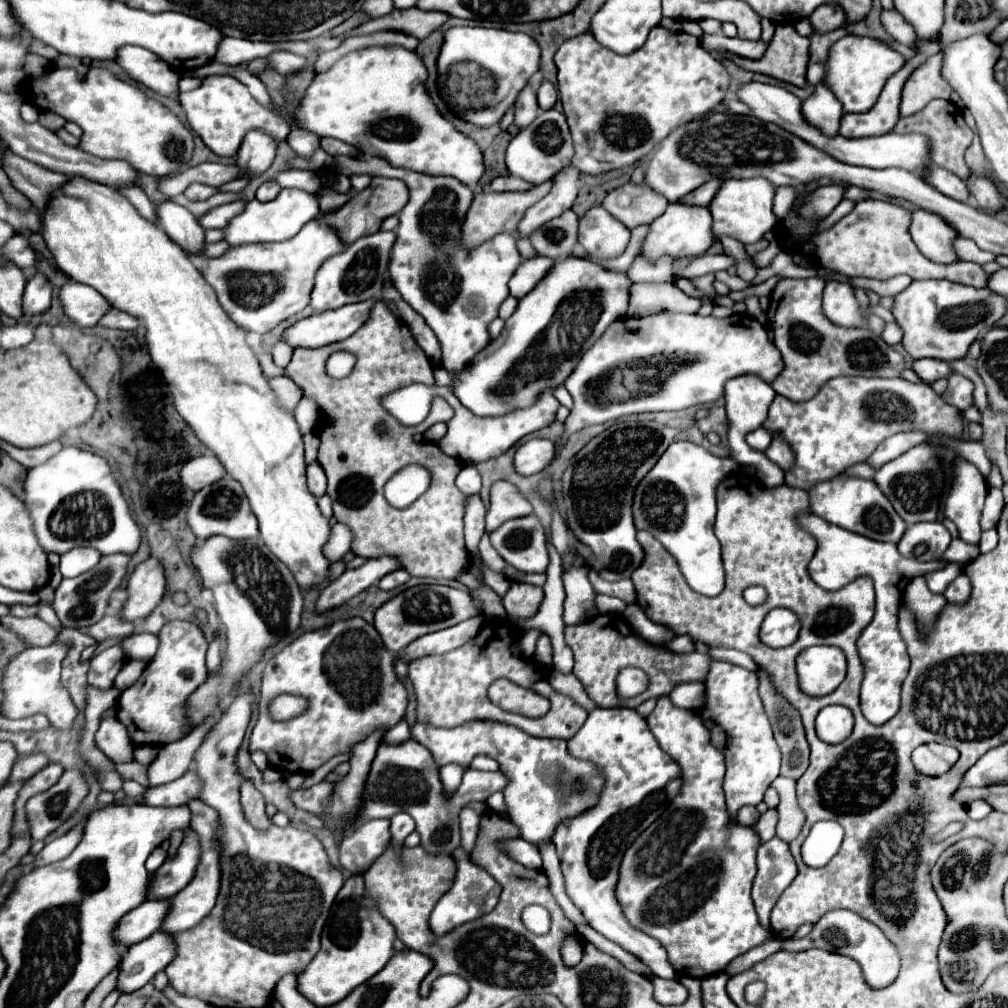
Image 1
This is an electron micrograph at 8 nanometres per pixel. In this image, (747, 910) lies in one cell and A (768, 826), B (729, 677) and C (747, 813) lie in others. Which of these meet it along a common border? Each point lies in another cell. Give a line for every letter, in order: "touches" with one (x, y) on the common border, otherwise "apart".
A: touches (757, 833)
B: touches (724, 762)
C: touches (743, 824)

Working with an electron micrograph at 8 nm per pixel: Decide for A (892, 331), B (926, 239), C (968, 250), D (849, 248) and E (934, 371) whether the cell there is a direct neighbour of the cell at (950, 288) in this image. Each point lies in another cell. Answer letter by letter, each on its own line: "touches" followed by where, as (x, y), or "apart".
A: touches (901, 329)
B: apart
C: apart
D: touches (951, 281)
E: touches (933, 358)

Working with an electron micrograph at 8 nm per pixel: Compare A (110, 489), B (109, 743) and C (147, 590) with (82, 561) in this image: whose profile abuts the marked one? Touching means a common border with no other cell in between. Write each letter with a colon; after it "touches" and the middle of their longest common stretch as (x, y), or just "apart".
A: touches (85, 547)
B: apart
C: apart

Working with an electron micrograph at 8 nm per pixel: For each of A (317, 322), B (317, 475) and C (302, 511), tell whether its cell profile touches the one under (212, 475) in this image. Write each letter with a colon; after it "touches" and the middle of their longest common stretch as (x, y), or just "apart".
A: apart
B: apart
C: touches (219, 461)

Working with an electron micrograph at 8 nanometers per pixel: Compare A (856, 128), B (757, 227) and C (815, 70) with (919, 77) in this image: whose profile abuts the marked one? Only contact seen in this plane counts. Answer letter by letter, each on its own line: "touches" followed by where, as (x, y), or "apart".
A: touches (906, 80)
B: apart
C: apart

